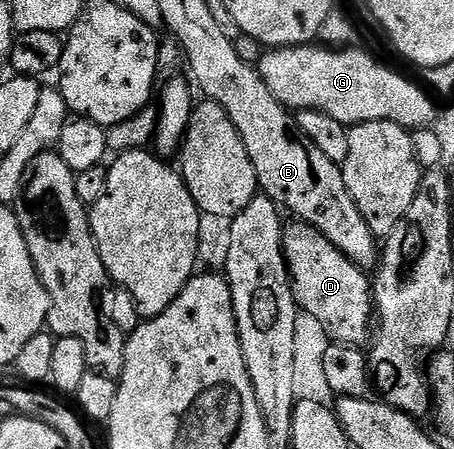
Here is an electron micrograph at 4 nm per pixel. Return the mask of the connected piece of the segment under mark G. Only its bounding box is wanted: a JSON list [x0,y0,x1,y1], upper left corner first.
[258,44,436,132]

